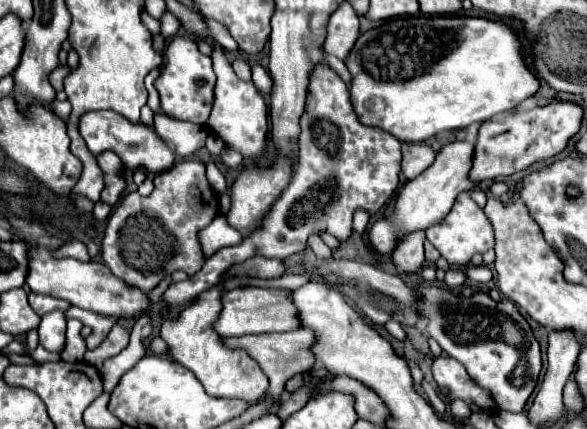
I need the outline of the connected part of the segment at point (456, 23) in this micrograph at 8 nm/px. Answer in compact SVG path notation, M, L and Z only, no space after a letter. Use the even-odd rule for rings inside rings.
M396 17L362 33L344 63L352 75L348 91L358 121L378 127L404 143L428 141L442 131L458 131L472 123L484 123L532 97L540 83L522 61L514 31L504 23L480 17Z

